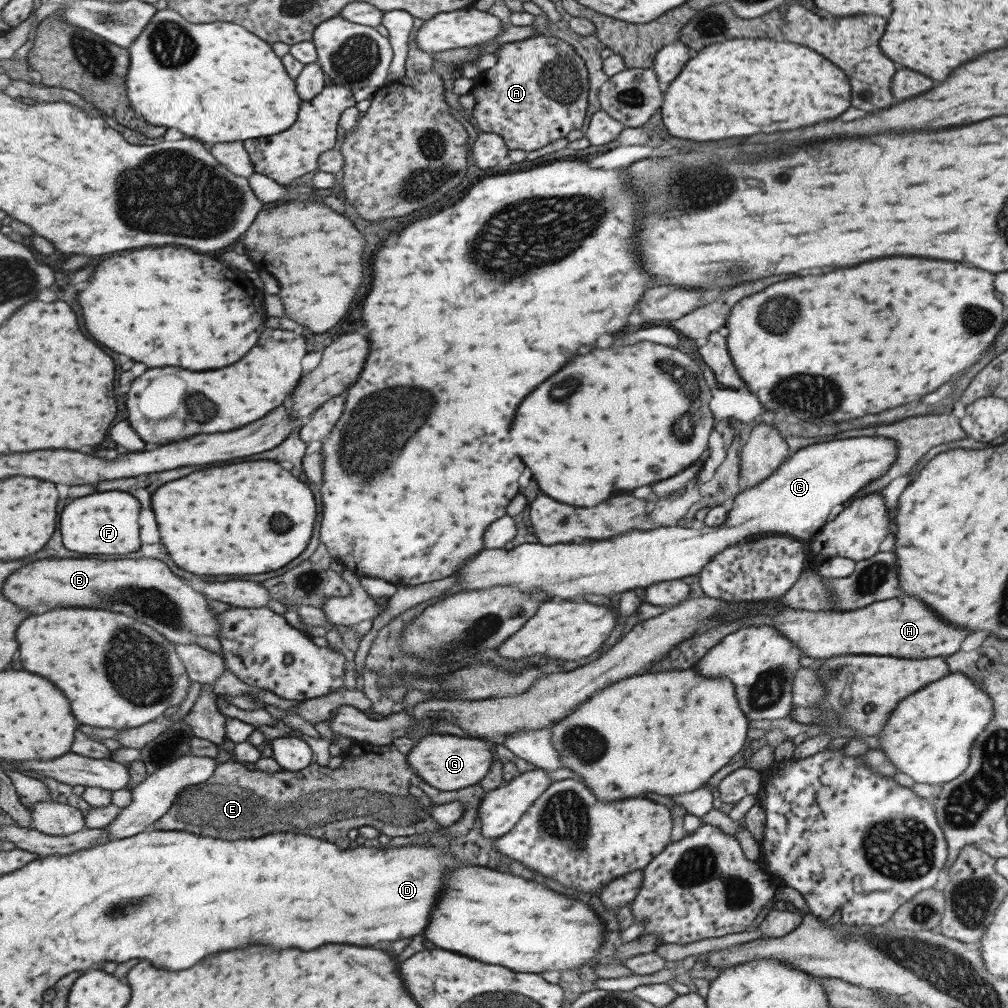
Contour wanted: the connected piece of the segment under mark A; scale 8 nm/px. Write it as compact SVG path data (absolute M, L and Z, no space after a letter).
M550 34L507 42L497 46L495 66L483 74L483 88L473 88L475 107L469 112L474 125L481 132L499 134L510 150L539 150L571 130L581 129L587 104L587 71L583 59L574 48L560 38Z

